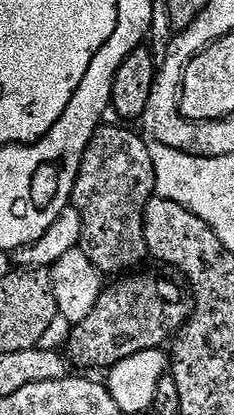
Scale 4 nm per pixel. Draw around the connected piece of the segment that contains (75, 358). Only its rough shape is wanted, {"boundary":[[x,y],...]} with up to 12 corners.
{"boundary":[[169,277],[106,284],[68,330],[74,366],[168,346],[193,313]]}

